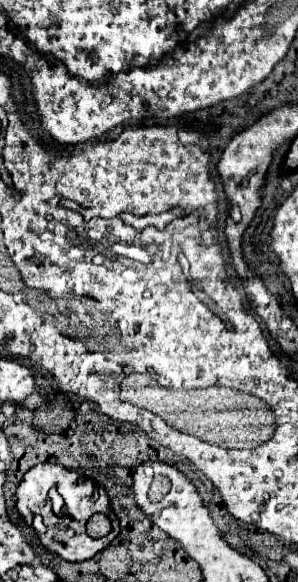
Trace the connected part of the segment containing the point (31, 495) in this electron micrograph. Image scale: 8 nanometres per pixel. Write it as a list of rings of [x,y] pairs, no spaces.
[[[38,464],[32,470],[24,474],[24,480],[18,486],[16,498],[18,498],[18,512],[24,518],[26,524],[32,524],[34,514],[40,514],[42,518],[50,518],[50,498],[48,490],[56,488],[62,480],[62,464]]]

